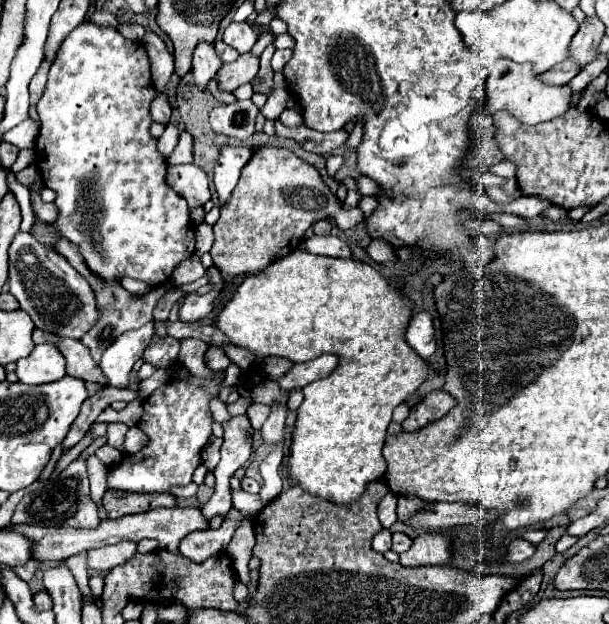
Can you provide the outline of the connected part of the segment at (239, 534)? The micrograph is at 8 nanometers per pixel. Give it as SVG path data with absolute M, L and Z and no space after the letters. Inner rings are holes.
M245 519L243 525L237 527L235 531L235 537L231 539L229 547L227 547L227 553L235 559L235 571L237 571L237 577L241 579L241 583L249 585L249 559L251 559L251 549L256 544L256 535L253 529L253 521Z

